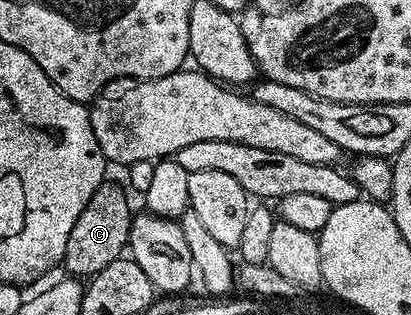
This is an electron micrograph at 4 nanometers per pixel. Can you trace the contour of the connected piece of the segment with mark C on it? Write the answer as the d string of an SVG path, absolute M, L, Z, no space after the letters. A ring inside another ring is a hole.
M112 182L99 185L95 194L91 194L91 202L83 206L83 214L79 214L75 226L71 226L63 261L63 268L69 271L66 273L70 277L88 278L99 274L99 270L111 266L111 262L122 259L128 249L129 231L135 212L134 209L129 209L130 193L122 188Z

